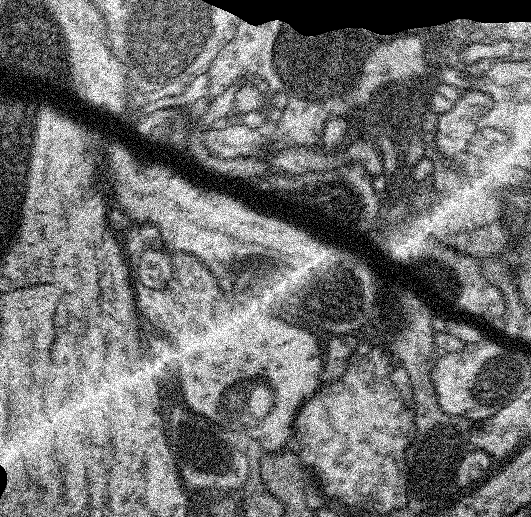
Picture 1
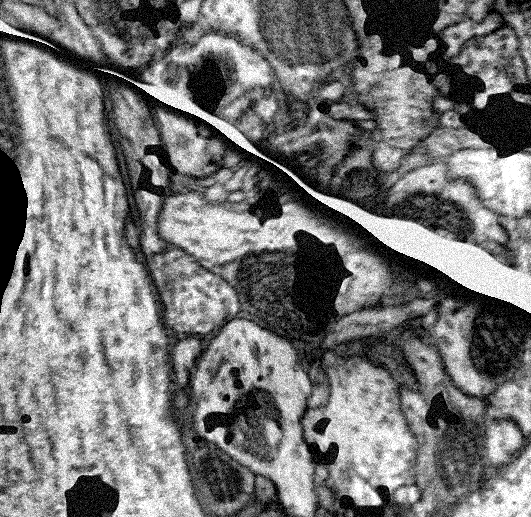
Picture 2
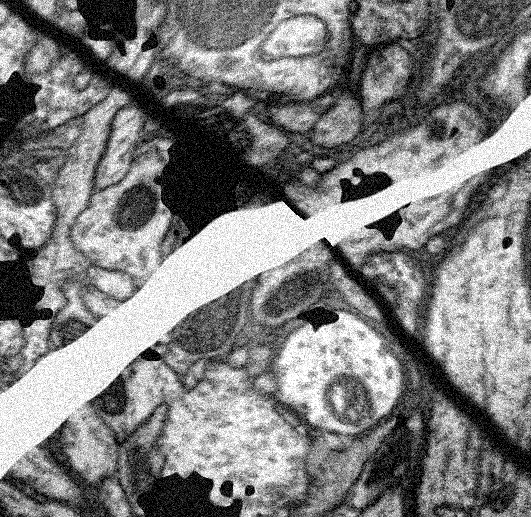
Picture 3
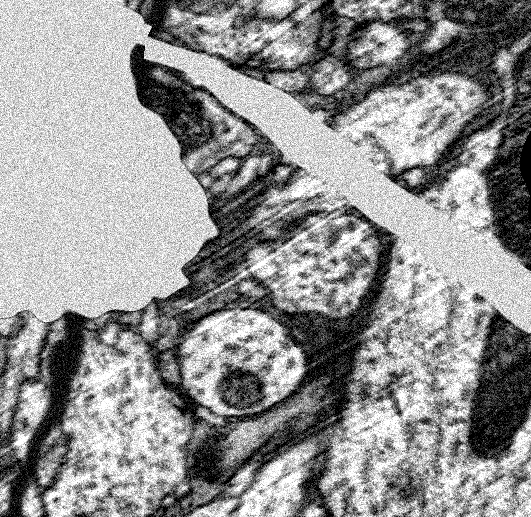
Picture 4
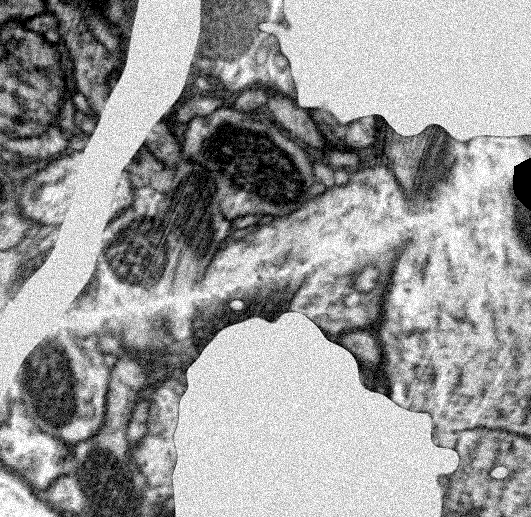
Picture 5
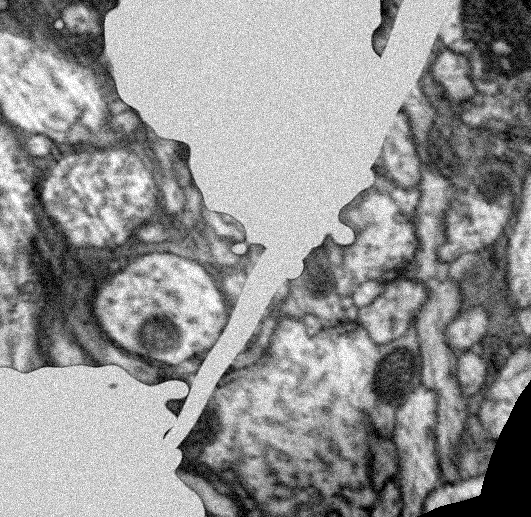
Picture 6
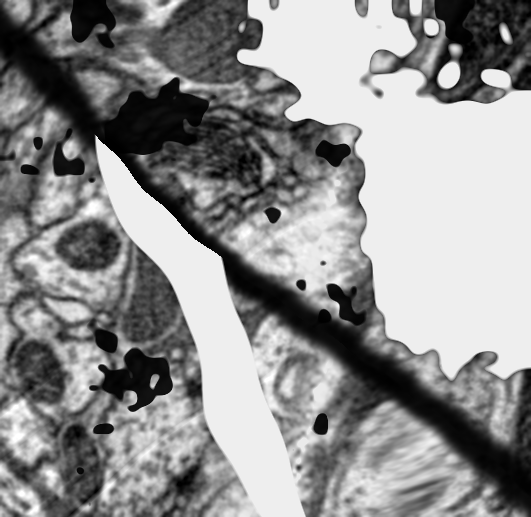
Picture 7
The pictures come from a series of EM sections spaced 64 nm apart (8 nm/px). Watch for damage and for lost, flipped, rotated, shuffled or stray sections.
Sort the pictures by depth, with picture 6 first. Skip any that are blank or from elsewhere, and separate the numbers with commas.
6, 4, 3, 7, 1, 5, 2

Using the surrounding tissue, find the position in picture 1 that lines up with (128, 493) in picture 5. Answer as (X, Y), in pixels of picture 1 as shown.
(411, 464)

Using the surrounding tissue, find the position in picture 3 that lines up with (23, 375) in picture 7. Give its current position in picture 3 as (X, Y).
(59, 335)

